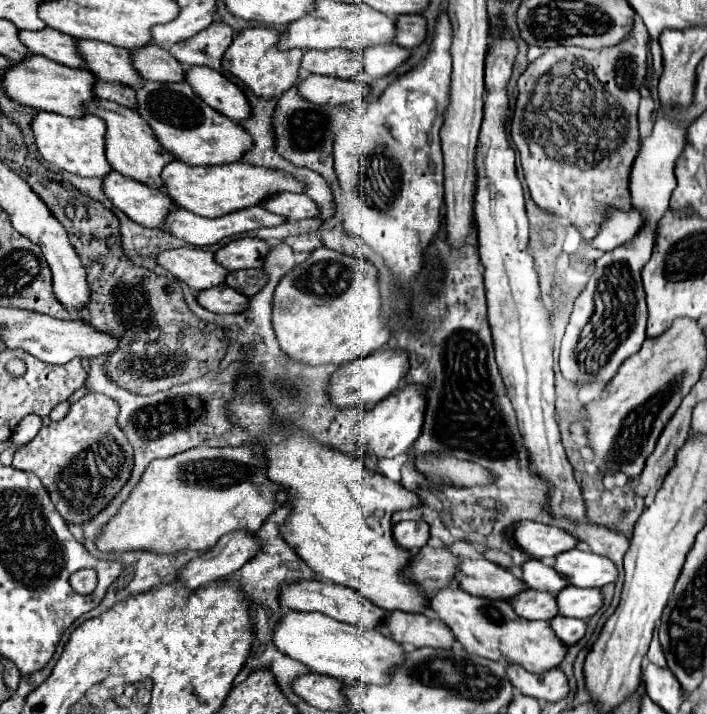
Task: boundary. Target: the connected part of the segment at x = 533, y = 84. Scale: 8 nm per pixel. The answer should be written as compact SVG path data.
M635 16L635 24L633 24L631 32L619 44L609 46L609 48L599 48L599 50L585 50L585 48L579 48L579 46L549 48L543 56L539 56L535 62L531 62L517 80L519 94L517 94L517 102L515 102L515 110L513 110L513 118L511 118L511 138L517 146L517 150L519 150L525 180L527 180L527 186L531 190L531 198L545 212L557 216L559 220L567 220L569 226L579 230L583 240L593 240L593 236L597 234L597 228L599 228L599 222L601 222L601 218L599 218L599 208L601 206L615 206L615 208L621 208L621 210L631 208L631 202L629 202L629 170L631 170L631 164L633 164L633 160L639 152L639 144L641 144L639 128L637 128L637 108L639 108L639 88L645 86L645 76L647 76L647 56L649 56L649 34L647 34L647 28L645 28L641 16Z

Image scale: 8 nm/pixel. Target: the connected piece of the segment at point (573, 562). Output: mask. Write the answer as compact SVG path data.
M577 548L561 552L555 558L553 568L577 588L601 588L617 580L617 568L611 560Z

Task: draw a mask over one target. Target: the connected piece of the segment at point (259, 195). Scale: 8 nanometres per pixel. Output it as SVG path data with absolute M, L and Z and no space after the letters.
M173 160L163 168L161 180L163 180L161 188L173 200L173 204L207 218L215 218L241 208L255 206L261 200L265 200L265 194L269 196L283 190L303 192L301 182L297 182L293 176L269 168L249 166L243 162L221 164L221 166L187 166L181 164L179 160Z

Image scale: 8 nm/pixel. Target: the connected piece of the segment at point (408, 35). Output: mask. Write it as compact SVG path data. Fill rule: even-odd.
M401 14L395 18L395 26L397 26L397 34L393 42L403 48L415 48L425 40L427 26L425 26L425 18L421 18L419 14Z

